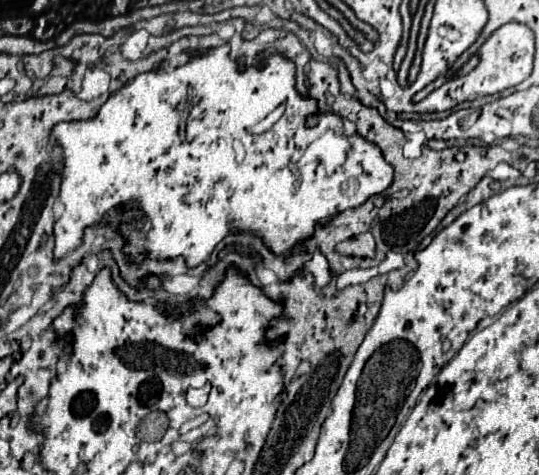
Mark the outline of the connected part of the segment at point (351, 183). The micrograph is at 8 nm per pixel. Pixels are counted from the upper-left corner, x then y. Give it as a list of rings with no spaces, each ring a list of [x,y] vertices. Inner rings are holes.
[[[222,45],[222,47],[216,47],[212,51],[208,51],[206,55],[200,55],[200,57],[194,57],[190,59],[186,65],[182,67],[176,67],[176,69],[160,69],[158,73],[142,73],[138,75],[136,79],[130,81],[130,85],[122,87],[118,93],[110,95],[110,99],[104,103],[104,107],[100,109],[98,117],[90,119],[90,121],[78,121],[78,123],[58,123],[54,127],[54,133],[56,133],[56,139],[58,143],[62,145],[64,149],[64,181],[62,181],[62,187],[60,187],[60,201],[64,203],[64,215],[58,217],[56,225],[54,225],[54,235],[56,235],[56,247],[54,247],[54,257],[60,259],[64,257],[66,253],[74,251],[80,243],[82,243],[82,231],[88,227],[88,225],[94,225],[94,223],[100,223],[104,213],[118,205],[118,203],[124,203],[124,205],[138,205],[146,211],[148,215],[148,221],[152,223],[152,231],[148,235],[144,233],[136,233],[130,225],[122,225],[120,231],[128,237],[128,245],[124,247],[126,253],[130,253],[132,257],[138,257],[144,249],[150,251],[152,257],[176,257],[176,255],[184,255],[186,257],[186,263],[190,267],[202,263],[208,259],[208,255],[212,253],[212,249],[230,233],[230,231],[254,231],[258,237],[264,239],[264,243],[274,251],[274,253],[290,253],[290,247],[294,243],[298,243],[300,239],[306,239],[314,233],[314,225],[316,223],[326,223],[332,215],[344,211],[344,209],[352,209],[352,207],[358,207],[362,205],[368,197],[372,195],[378,195],[382,191],[388,189],[388,185],[392,183],[392,175],[394,175],[394,169],[384,161],[380,149],[372,143],[368,143],[366,139],[360,137],[357,133],[354,133],[350,137],[344,136],[339,133],[343,130],[343,121],[340,117],[336,117],[334,113],[328,113],[328,115],[320,115],[318,113],[318,107],[314,103],[314,99],[310,97],[300,97],[296,91],[294,91],[294,65],[290,59],[286,59],[284,55],[278,55],[278,53],[270,53],[266,55],[266,67],[264,69],[256,69],[256,67],[250,67],[246,71],[238,71],[236,69],[236,63],[228,57],[228,51],[230,47],[228,45]],[[278,105],[286,105],[286,111],[284,115],[276,121],[276,125],[266,131],[266,133],[260,133],[260,135],[252,135],[248,133],[248,127],[254,125],[254,121],[262,121],[268,113],[272,113],[272,109],[276,109]],[[310,115],[318,115],[318,125],[314,127],[306,127],[306,119]],[[314,139],[323,140],[318,141],[318,149],[322,148],[323,155],[330,155],[330,161],[336,161],[336,170],[332,172],[332,175],[328,175],[325,170],[325,166],[319,162],[312,162],[304,165],[299,173],[298,171],[292,171],[290,165],[298,163],[300,157],[304,155],[304,151],[308,149],[308,145],[314,141]]]

